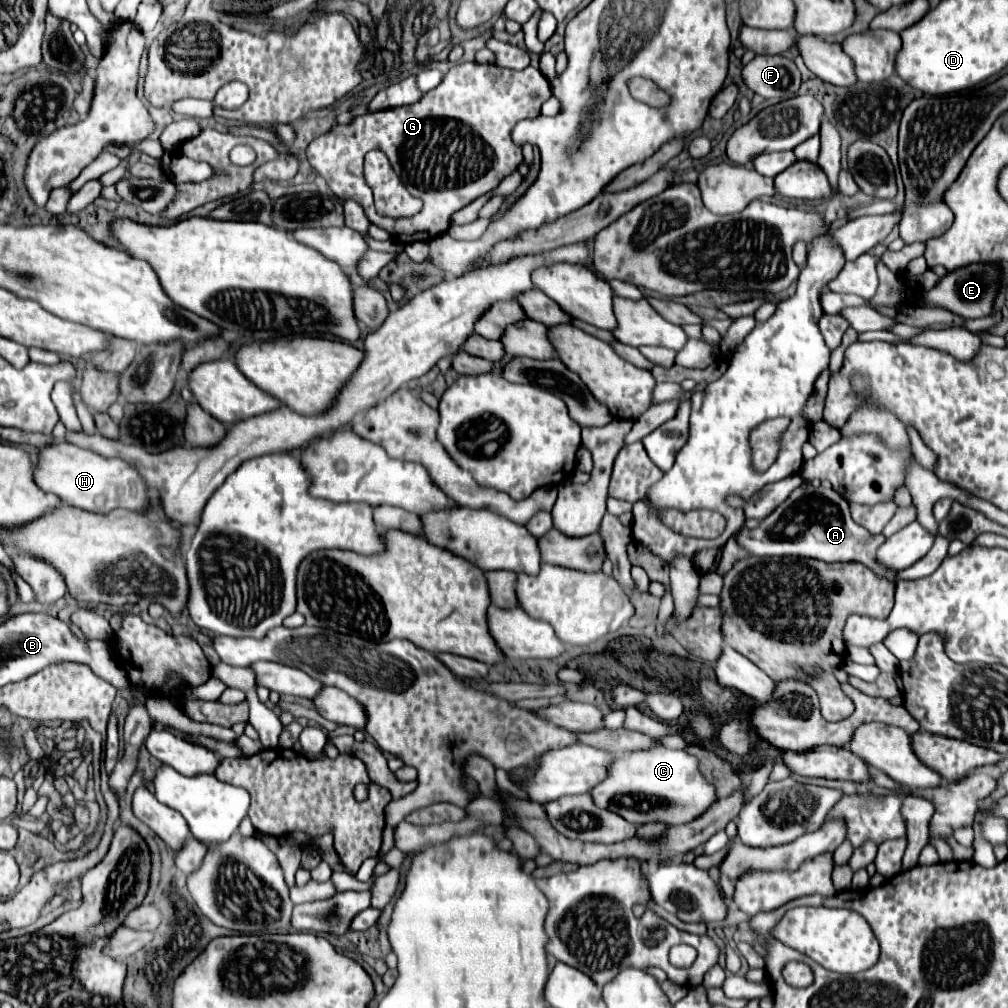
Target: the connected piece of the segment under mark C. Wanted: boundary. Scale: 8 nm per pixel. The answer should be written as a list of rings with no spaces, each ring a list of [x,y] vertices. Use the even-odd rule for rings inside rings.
[[[666,747],[616,757],[608,777],[604,777],[600,785],[594,785],[588,795],[596,805],[602,805],[602,809],[612,809],[634,825],[652,821],[662,821],[666,825],[690,823],[716,801],[716,789],[700,775],[698,761],[684,751]]]

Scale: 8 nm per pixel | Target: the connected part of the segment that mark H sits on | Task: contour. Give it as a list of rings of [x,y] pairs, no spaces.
[[[52,441],[50,445],[42,447],[32,461],[36,461],[36,485],[58,495],[66,505],[92,513],[110,513],[116,507],[144,513],[148,507],[146,485],[142,477],[122,459],[106,459],[68,441]]]

